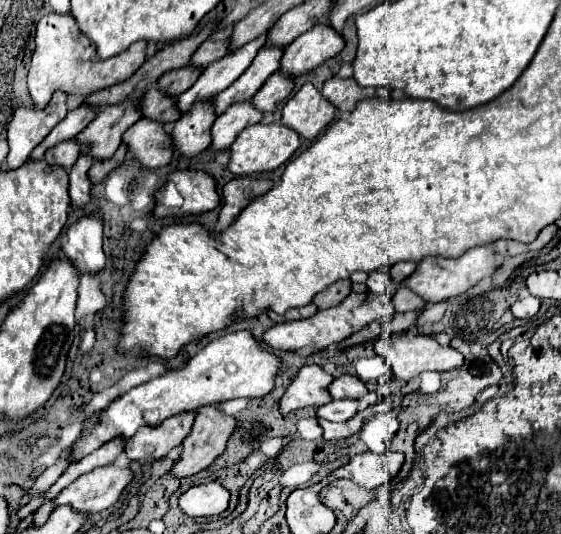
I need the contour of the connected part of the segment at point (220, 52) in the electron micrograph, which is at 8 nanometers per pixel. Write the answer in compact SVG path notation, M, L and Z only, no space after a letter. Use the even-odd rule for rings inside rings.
M205 40L197 50L195 54L191 56L191 64L195 68L207 68L213 60L219 60L227 54L227 44L229 40L221 40L221 42L211 42L211 40Z

